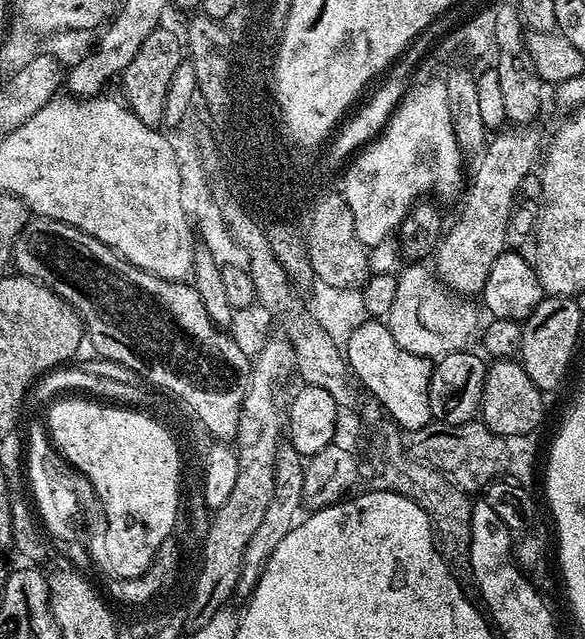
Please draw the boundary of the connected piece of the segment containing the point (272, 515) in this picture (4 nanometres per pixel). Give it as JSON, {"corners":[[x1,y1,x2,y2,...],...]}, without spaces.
{"corners":[[289,440,283,441,276,452,276,476,272,501,264,511,264,521,260,523,260,528,256,528,252,540,248,540,248,548,244,548,244,560,238,577,239,595,249,596,254,593,262,575,262,567,270,559,272,552,276,552,276,544,280,544,280,540,284,540,284,536,288,536,288,532,292,532,292,528,299,521,304,510,301,492,304,487,305,468,304,455,296,452,296,448,292,448]]}

